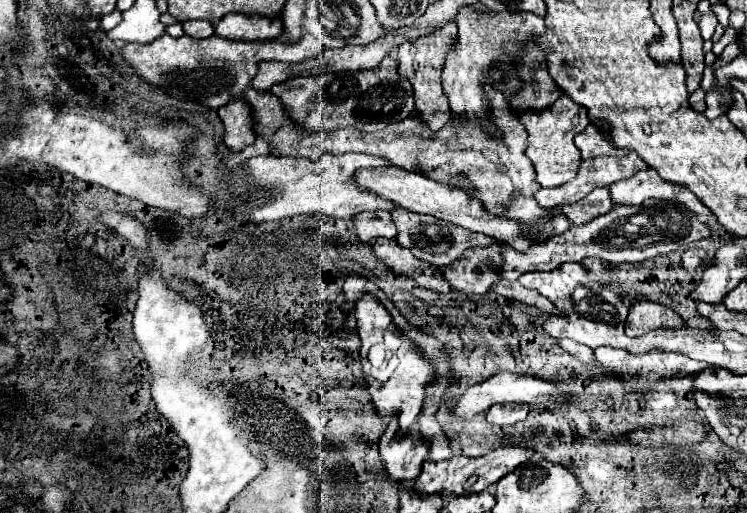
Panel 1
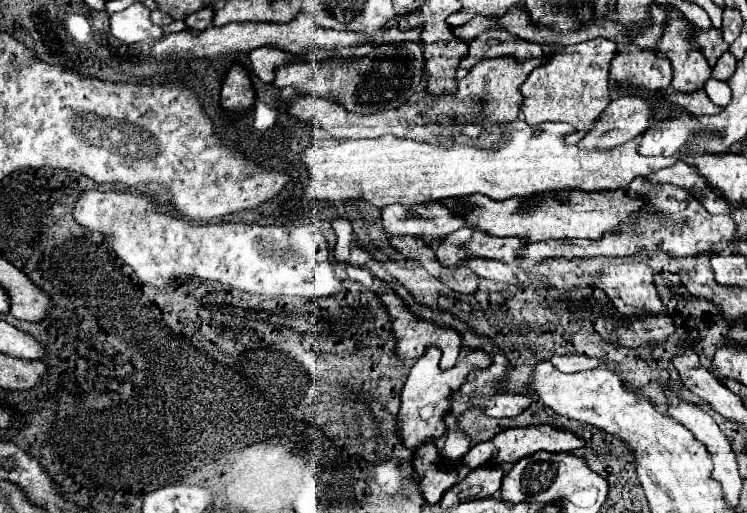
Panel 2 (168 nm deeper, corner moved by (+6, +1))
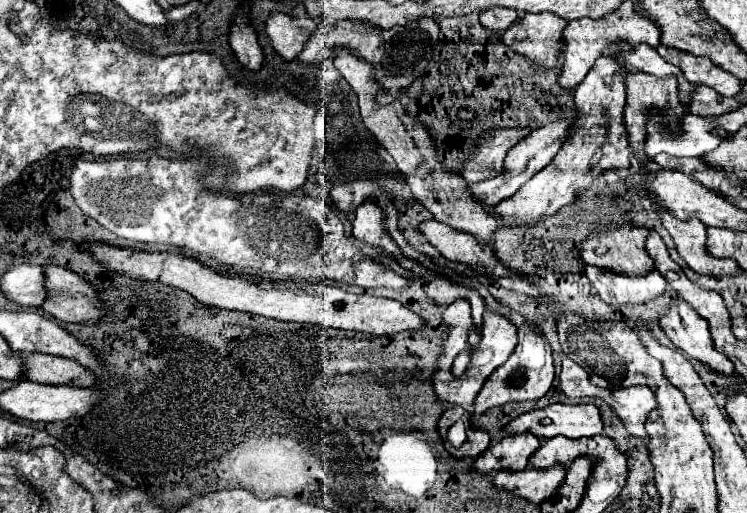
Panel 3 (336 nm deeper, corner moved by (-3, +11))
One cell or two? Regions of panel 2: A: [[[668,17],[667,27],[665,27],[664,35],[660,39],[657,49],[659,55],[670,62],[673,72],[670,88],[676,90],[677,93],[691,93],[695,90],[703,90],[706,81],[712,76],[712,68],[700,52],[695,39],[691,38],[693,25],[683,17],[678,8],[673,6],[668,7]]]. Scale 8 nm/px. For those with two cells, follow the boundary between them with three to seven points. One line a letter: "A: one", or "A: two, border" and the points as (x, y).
A: one

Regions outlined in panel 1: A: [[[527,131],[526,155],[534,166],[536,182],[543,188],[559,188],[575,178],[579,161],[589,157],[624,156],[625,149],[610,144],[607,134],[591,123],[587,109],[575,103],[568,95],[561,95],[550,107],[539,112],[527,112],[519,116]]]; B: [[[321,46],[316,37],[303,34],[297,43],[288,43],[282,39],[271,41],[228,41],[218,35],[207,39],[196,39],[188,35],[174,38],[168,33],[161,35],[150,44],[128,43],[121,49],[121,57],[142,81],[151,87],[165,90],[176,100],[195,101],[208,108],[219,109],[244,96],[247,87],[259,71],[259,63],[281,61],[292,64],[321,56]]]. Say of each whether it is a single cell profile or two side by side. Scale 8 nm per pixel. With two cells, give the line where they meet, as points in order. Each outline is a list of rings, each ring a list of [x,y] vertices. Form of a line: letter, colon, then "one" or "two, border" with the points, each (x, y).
A: two, border (590, 121), (589, 125), (574, 139), (581, 159)
B: one

